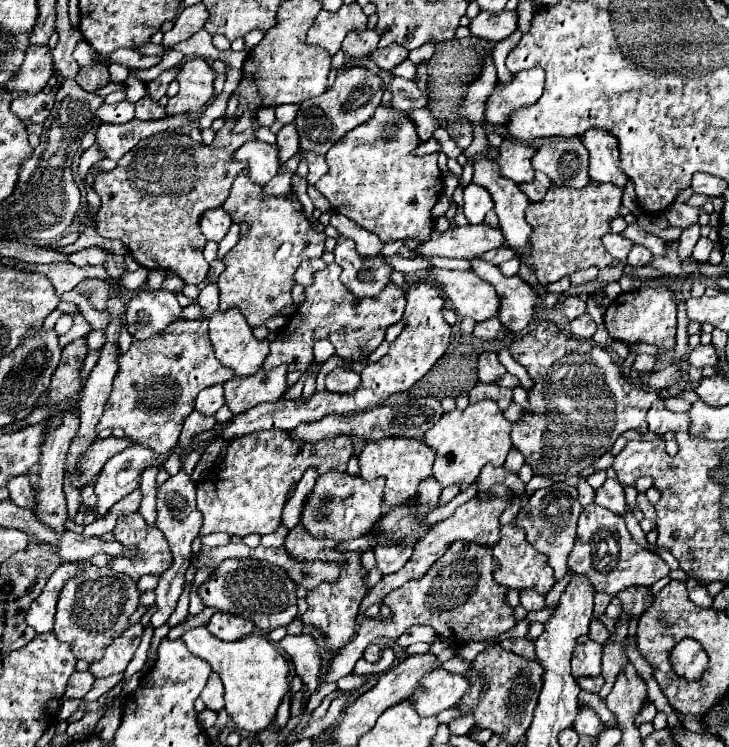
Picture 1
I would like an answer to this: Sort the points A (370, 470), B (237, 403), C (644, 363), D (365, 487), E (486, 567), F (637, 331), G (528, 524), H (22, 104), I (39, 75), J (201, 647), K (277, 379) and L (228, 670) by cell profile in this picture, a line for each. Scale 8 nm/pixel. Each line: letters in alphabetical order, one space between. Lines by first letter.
A
B K
C
D
E
F
G
H
I
J L

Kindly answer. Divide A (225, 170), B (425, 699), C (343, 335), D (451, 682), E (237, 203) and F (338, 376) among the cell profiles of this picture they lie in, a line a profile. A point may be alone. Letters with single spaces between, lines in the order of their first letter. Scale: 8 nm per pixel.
A
B D
C
E
F

